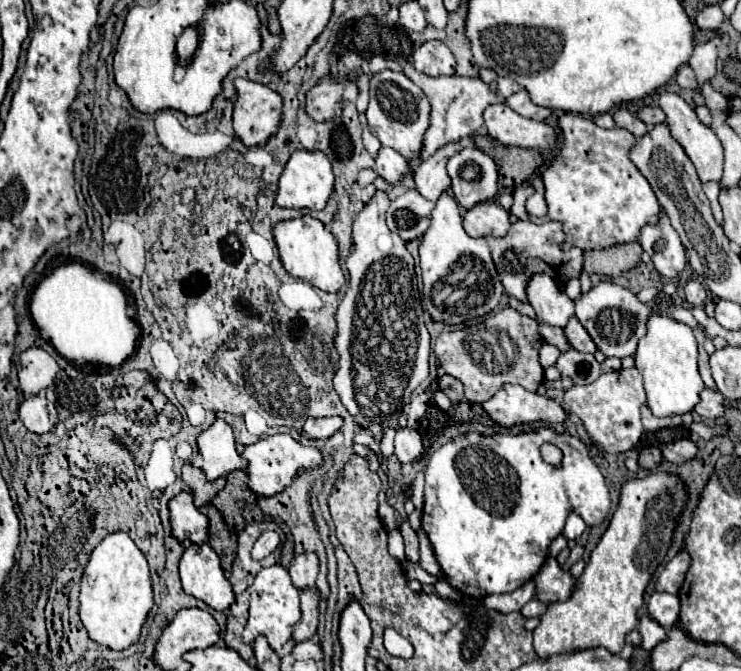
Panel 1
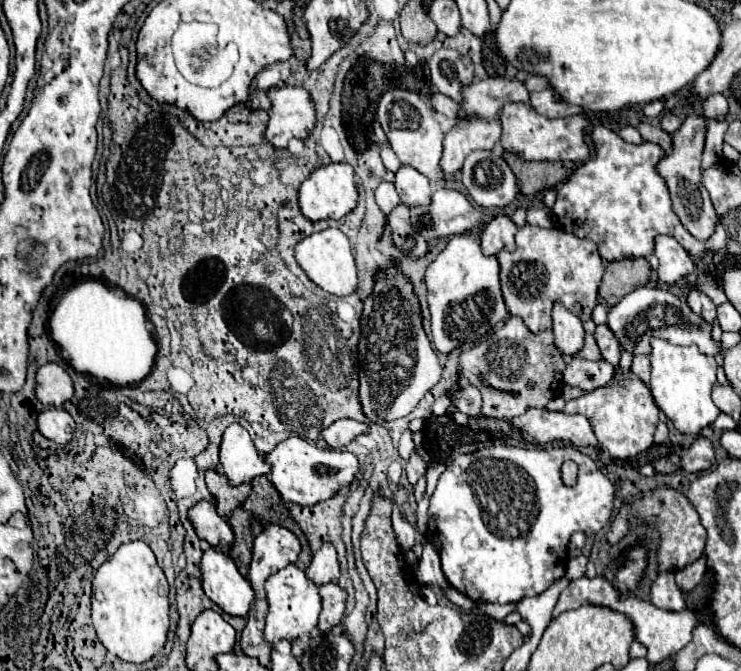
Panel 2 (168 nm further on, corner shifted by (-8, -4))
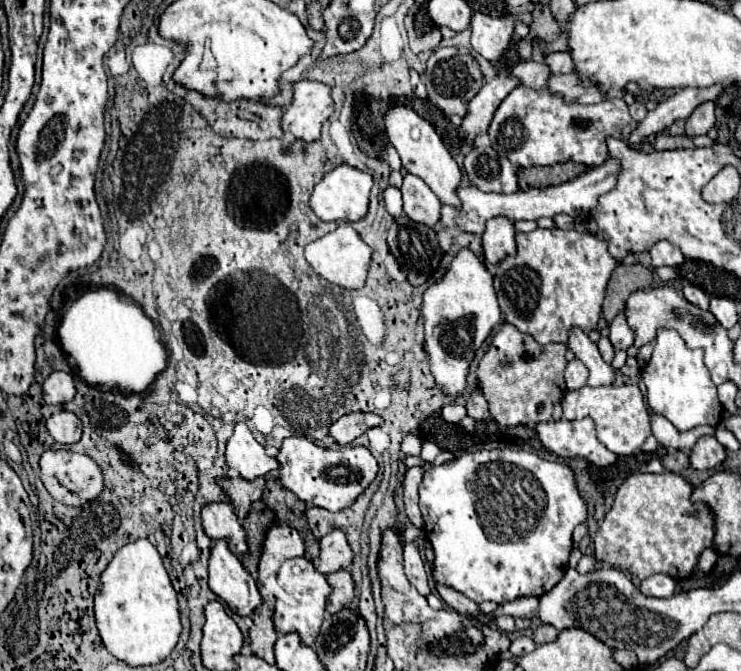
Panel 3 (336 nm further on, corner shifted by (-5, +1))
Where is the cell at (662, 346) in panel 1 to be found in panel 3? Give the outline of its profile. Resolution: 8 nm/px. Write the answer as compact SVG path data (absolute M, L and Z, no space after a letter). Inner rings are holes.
M657 330L653 356L641 376L647 386L649 408L665 416L679 432L687 432L701 424L719 424L723 406L717 398L717 388L709 376L709 370L703 364L703 350L689 350L675 330Z

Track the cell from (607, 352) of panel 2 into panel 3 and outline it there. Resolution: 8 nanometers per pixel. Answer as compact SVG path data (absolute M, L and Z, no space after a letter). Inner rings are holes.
M617 314L609 324L609 340L615 346L615 350L627 350L633 344L633 332L627 328L623 314Z

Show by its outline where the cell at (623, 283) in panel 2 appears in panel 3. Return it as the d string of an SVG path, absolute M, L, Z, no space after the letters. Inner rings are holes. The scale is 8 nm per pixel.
M641 264L631 266L617 266L609 278L605 300L603 300L603 316L607 322L611 322L621 310L627 300L627 296L635 290L643 290L651 284L653 274Z

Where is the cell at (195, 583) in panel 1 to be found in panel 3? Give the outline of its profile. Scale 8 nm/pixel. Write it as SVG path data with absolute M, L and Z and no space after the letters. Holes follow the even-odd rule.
M217 540L211 548L209 588L239 616L249 616L261 604L255 580L227 548L227 540Z

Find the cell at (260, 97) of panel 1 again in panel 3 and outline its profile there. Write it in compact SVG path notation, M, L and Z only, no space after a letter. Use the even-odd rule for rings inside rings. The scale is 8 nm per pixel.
M299 80L293 84L293 100L281 116L283 132L291 132L305 142L319 140L321 124L331 116L333 100L321 82Z

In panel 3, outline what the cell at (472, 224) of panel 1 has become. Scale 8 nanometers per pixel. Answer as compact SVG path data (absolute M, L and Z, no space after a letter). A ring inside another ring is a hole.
M505 216L487 220L487 230L483 234L483 254L489 264L497 264L505 256L513 256L515 246L515 228L513 222Z

